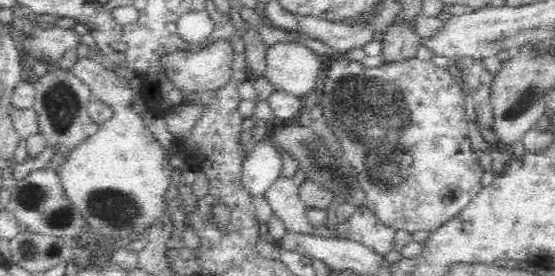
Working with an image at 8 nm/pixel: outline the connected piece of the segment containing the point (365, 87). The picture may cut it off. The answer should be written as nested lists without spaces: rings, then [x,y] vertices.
[[[340,57],[329,60],[319,91],[316,94],[317,101],[323,110],[323,117],[328,124],[328,128],[341,144],[343,166],[351,166],[351,170],[353,170],[357,179],[357,186],[363,192],[362,203],[386,226],[397,231],[407,231],[410,234],[417,230],[432,230],[453,214],[459,213],[482,189],[481,178],[484,170],[479,163],[480,153],[471,147],[469,138],[470,121],[465,113],[463,89],[465,89],[465,86],[459,84],[459,80],[455,79],[449,70],[437,67],[431,60],[420,60],[412,57],[405,61],[372,68],[364,67],[359,61],[343,61]]]

